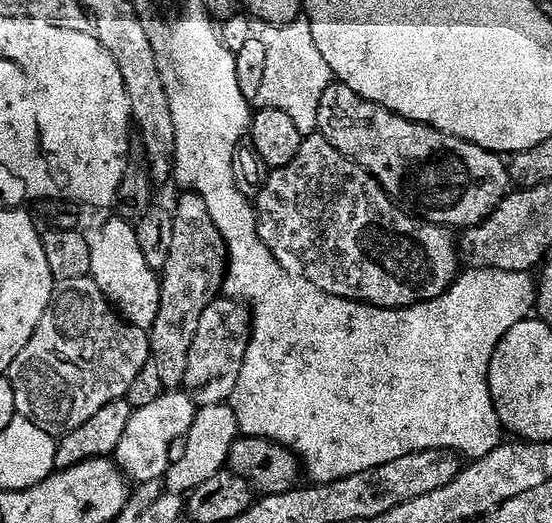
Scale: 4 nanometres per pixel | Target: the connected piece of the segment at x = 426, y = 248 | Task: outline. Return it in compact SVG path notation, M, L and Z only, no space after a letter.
M320 134L304 137L299 146L299 154L287 166L274 168L265 177L265 189L255 198L255 211L257 214L257 232L261 240L273 252L273 257L284 265L294 260L301 267L300 275L309 280L319 290L323 290L332 296L347 298L348 300L359 300L362 304L374 304L377 308L410 308L416 304L422 304L424 300L439 298L454 284L459 275L459 240L450 229L443 224L432 224L430 220L422 220L416 214L410 214L404 207L398 206L388 196L381 183L366 170L360 168L354 160L348 160L327 138Z

